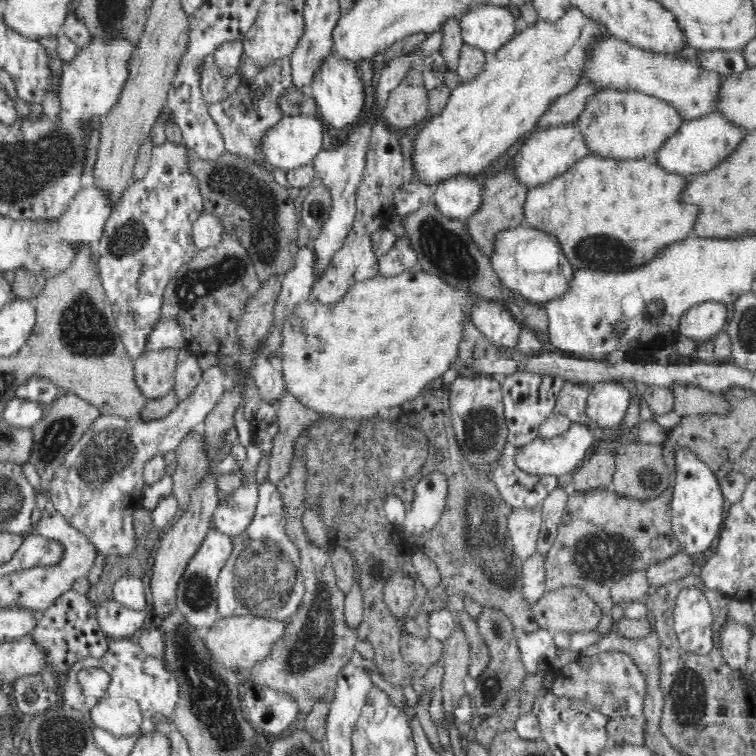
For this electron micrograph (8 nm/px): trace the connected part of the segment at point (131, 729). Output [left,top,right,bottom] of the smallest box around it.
[92,697,143,737]

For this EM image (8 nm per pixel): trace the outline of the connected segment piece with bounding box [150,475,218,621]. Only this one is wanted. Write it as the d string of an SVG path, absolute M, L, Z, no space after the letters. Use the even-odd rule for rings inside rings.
M208 475L202 482L200 488L194 492L190 510L180 514L177 519L166 528L158 542L155 562L153 565L154 572L150 578L150 602L152 610L157 620L164 620L172 617L177 612L177 592L181 578L188 566L190 560L202 546L209 532L207 518L213 514L218 506L218 499L215 488L213 487L214 476Z

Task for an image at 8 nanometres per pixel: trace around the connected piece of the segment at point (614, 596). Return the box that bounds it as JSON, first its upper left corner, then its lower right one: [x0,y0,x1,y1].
[609,570,650,608]

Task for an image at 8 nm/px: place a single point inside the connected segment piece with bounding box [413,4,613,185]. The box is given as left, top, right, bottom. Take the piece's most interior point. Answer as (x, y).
(518, 86)

